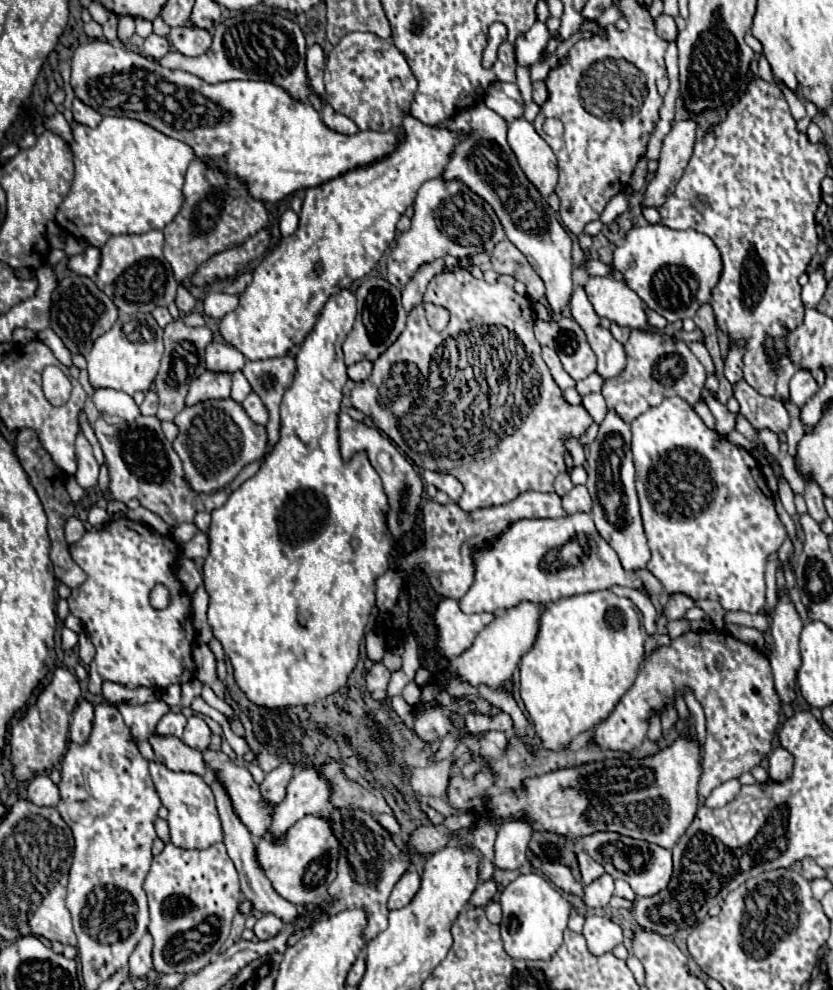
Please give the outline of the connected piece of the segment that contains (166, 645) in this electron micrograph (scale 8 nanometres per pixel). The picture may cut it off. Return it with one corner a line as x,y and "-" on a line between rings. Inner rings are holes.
118,518
96,532
86,532
82,540
70,546
72,560
86,572
86,582
72,590
68,604
70,612
84,622
96,648
96,660
92,660
88,670
88,690
92,694
100,694
100,684
104,680
112,680
128,688
148,686
154,692
162,692
170,684
184,684
194,678
196,666
192,662
192,648
196,642
196,632
190,620
192,594
182,590
182,584
174,572
178,552
180,546
172,536
162,536
160,532
154,532
148,526
128,518
-
158,582
166,584
172,592
172,602
166,610
154,610
148,602
148,594

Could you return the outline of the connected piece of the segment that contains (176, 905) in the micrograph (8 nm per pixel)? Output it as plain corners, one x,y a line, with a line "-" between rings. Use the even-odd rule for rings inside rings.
218,842
206,850
182,850
166,844
164,852
152,860
144,890
150,906
148,930
154,938
154,970
160,974
202,970
228,938
242,898
238,872
226,854
226,846
-
202,922
210,924
210,930
196,930

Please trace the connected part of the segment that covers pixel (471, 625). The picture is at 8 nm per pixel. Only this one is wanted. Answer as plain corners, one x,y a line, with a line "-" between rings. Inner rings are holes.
442,600
434,612
438,626
436,648
442,658
454,658
474,644
478,632
494,622
494,614
464,614
458,600

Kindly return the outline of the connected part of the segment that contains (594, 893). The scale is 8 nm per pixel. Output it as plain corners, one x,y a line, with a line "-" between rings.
604,874
598,880
594,880
592,884
584,886
582,902
588,908
604,908
610,902
612,892
614,892
614,880
610,874

